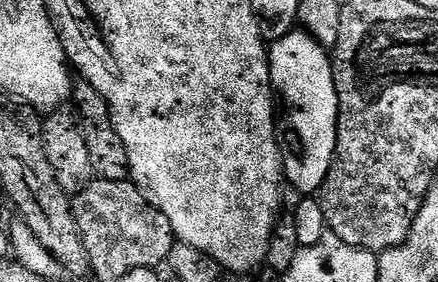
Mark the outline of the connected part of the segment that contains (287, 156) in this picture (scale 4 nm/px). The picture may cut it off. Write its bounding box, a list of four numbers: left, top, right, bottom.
[268,30,338,193]

